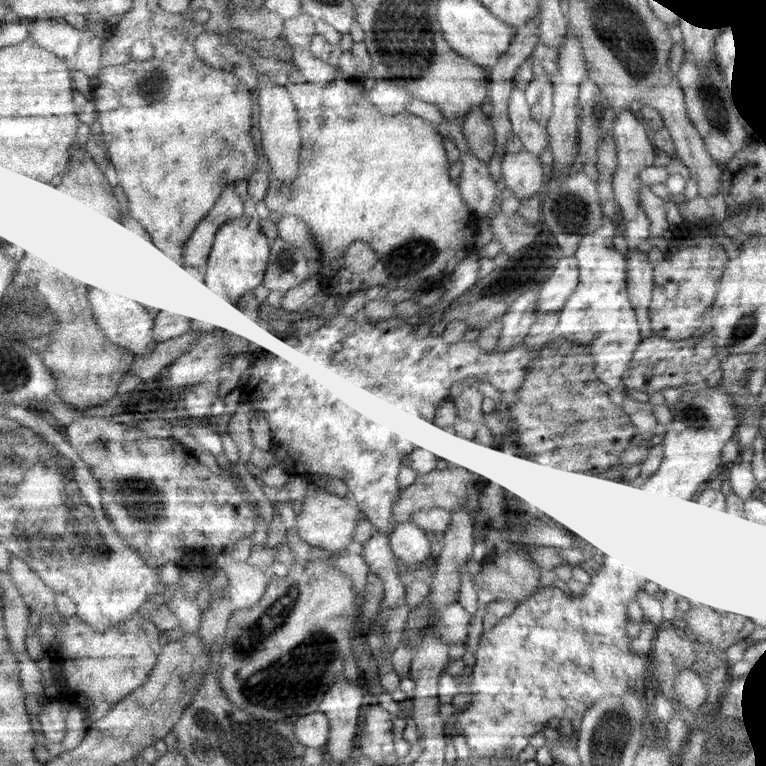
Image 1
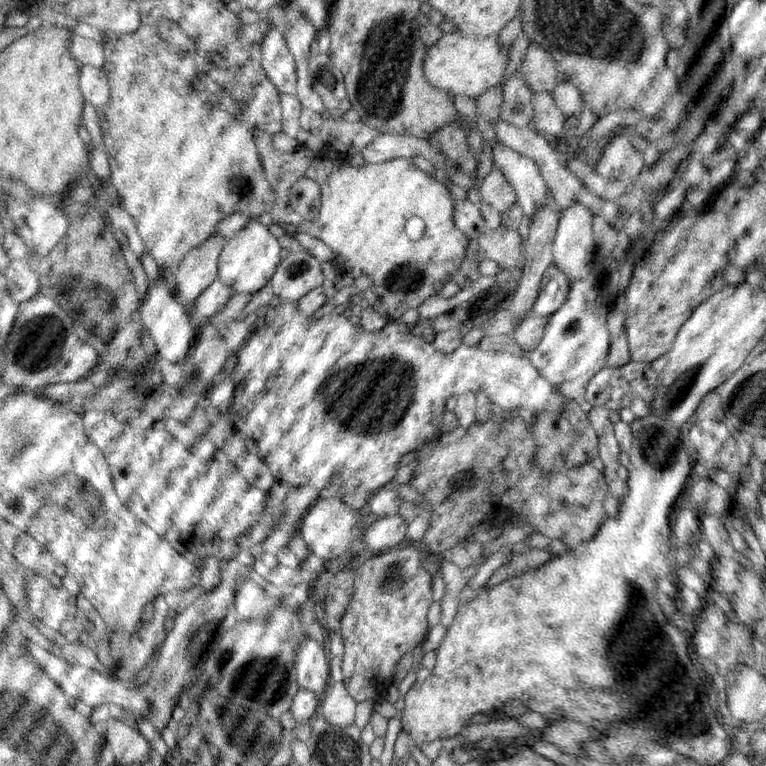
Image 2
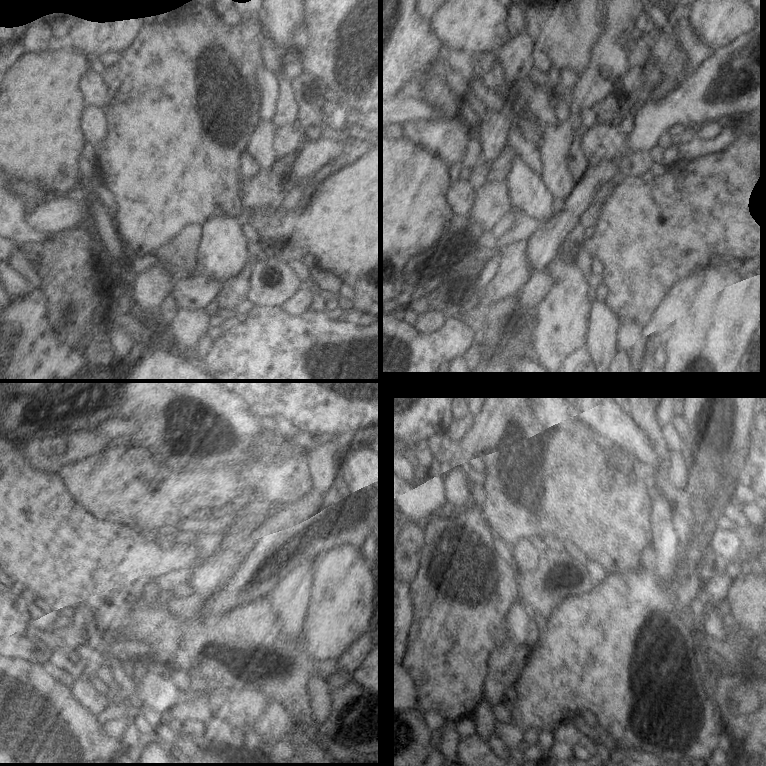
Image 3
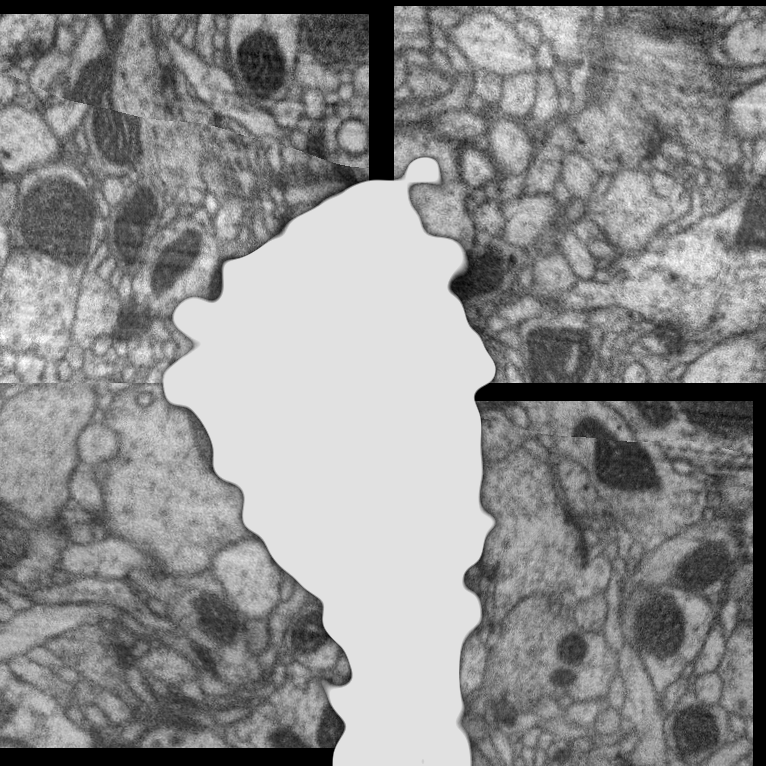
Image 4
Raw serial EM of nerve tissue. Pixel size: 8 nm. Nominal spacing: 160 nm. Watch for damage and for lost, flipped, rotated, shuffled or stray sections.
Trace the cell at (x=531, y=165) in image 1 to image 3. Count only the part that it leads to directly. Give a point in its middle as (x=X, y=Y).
(x=493, y=130)

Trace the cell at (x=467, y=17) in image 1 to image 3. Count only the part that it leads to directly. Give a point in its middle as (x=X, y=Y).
(x=465, y=20)

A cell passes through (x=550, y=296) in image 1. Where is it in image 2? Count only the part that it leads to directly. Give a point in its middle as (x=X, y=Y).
(x=552, y=294)

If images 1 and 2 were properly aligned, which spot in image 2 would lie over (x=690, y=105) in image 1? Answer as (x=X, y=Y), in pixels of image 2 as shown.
(x=691, y=105)

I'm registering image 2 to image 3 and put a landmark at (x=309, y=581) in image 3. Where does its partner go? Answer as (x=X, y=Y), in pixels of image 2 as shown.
(x=266, y=626)

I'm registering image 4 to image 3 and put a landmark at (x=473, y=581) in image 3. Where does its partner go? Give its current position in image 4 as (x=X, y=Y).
(x=69, y=230)

